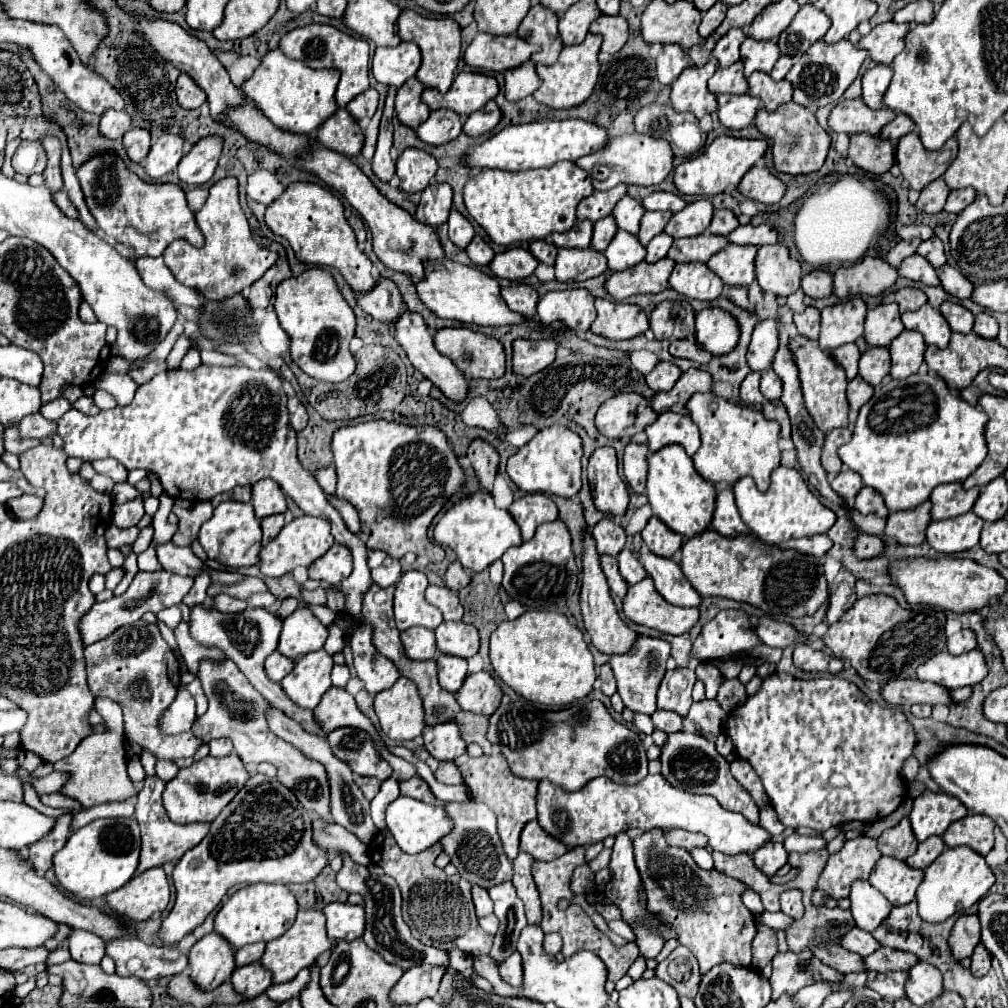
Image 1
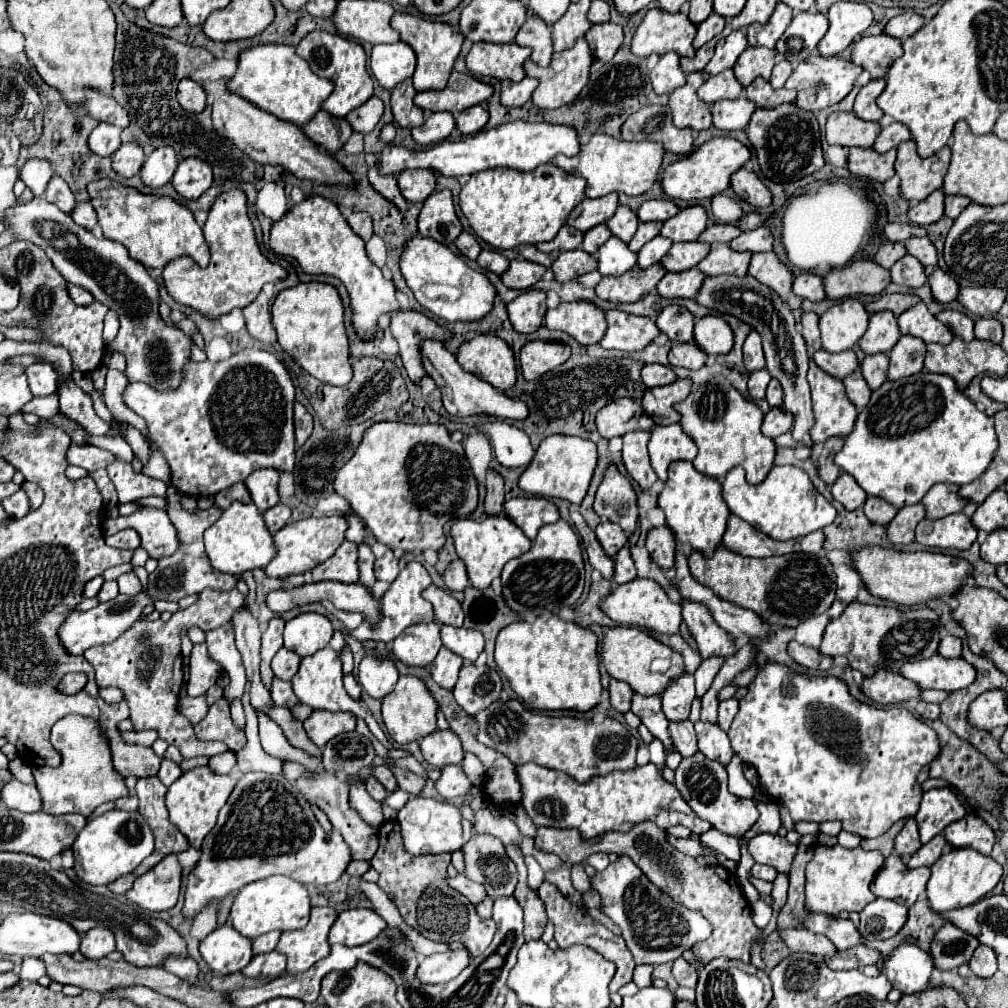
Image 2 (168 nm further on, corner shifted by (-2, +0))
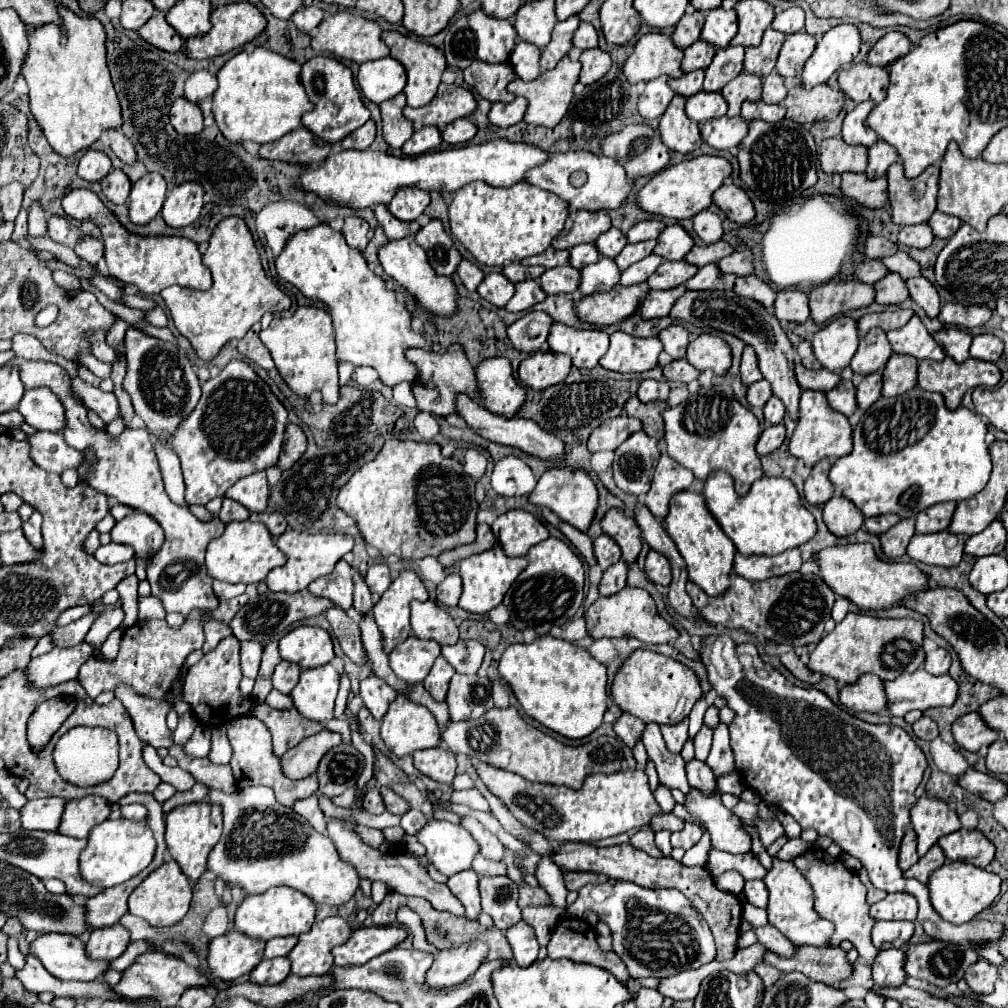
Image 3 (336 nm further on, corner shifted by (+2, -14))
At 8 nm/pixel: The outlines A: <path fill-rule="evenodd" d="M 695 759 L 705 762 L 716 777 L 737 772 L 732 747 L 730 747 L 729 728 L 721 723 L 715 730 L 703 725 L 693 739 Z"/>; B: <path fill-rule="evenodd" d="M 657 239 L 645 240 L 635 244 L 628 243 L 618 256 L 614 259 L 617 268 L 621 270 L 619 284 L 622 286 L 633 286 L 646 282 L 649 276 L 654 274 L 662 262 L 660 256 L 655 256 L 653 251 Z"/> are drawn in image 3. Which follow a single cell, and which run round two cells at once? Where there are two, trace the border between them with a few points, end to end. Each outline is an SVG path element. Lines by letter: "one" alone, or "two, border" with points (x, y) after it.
A: two, border (713, 731), (710, 746), (705, 761)
B: two, border (652, 253), (631, 263), (621, 271)

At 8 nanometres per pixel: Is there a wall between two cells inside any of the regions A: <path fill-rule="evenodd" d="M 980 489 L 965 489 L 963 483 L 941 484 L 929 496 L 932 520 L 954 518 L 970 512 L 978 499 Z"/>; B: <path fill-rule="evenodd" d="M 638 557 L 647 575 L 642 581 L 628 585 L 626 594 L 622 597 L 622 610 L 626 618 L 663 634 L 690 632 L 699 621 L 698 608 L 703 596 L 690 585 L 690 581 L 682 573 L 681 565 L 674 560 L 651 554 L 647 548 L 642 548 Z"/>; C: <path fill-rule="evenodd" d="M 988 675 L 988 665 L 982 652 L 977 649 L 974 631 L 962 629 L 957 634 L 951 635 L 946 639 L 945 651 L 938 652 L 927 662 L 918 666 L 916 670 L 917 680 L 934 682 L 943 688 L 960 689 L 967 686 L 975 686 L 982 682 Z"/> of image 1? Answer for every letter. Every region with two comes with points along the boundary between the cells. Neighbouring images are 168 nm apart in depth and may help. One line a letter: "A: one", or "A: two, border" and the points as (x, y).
A: one
B: two, border (646, 575), (653, 581), (654, 588), (670, 604), (697, 608)
C: two, border (976, 649), (974, 648), (957, 655), (947, 650), (945, 651)

